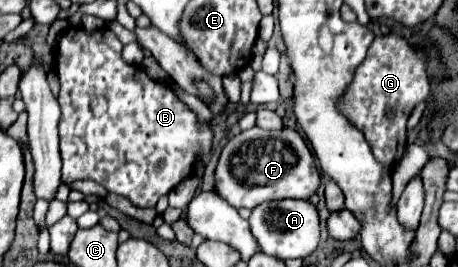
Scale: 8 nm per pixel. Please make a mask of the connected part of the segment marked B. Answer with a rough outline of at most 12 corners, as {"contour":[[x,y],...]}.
{"contour":[[64,30],[62,180],[136,208],[212,132],[108,30]]}

